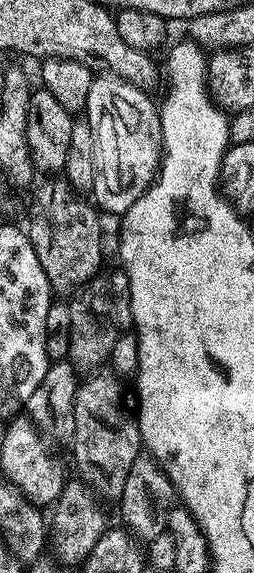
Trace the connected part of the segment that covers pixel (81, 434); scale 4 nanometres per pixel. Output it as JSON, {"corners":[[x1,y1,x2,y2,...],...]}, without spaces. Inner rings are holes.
{"corners":[[92,371,81,380,74,399,74,435,70,442,79,480,87,481,101,498,119,498,134,459,142,455,140,427,124,406,124,389,115,372]]}

